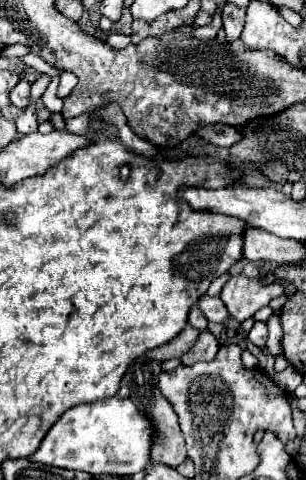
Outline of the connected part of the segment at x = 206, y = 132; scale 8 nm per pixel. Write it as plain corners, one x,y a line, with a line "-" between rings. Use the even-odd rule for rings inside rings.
205,125
197,131
197,135
219,147
231,147
241,139
241,131
231,125

